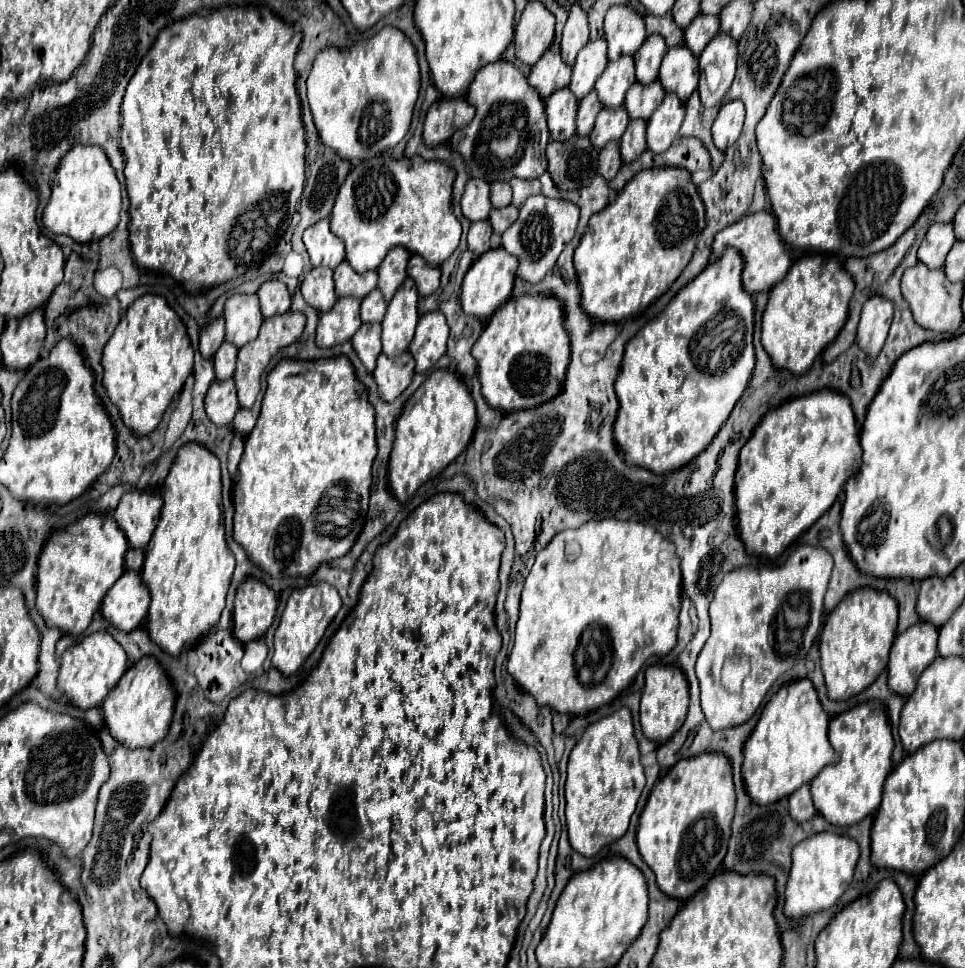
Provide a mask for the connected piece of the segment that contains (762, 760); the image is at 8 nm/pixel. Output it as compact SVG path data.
M811 680L783 684L775 696L771 696L743 752L745 760L741 772L747 794L755 804L771 804L789 796L799 786L811 782L827 764L833 764L835 752L829 744L827 726L829 716L819 704Z

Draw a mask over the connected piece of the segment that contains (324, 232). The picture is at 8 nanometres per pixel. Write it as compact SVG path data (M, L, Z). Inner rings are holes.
M329 218L319 220L303 234L303 244L309 252L313 266L335 268L345 260L345 244L329 228Z

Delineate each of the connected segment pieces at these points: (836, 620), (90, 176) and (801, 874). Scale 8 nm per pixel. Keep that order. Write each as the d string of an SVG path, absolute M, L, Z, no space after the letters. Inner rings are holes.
M859 588L847 594L833 612L827 614L821 636L821 668L827 692L833 700L847 700L865 690L889 662L889 648L897 634L897 600L885 590Z
M83 144L71 148L63 156L51 184L51 200L43 212L45 228L55 234L65 234L75 242L89 244L115 230L119 224L119 210L121 186L103 148Z
M819 832L799 842L793 848L793 864L785 892L785 916L799 918L811 912L821 912L831 908L849 888L857 858L859 858L859 846L849 836Z

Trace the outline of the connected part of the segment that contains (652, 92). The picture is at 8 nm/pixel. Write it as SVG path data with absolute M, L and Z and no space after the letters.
M659 80L651 82L651 84L639 84L635 82L627 96L625 96L625 108L629 112L629 118L643 118L649 120L649 116L657 110L657 106L663 102L665 90L661 86Z

